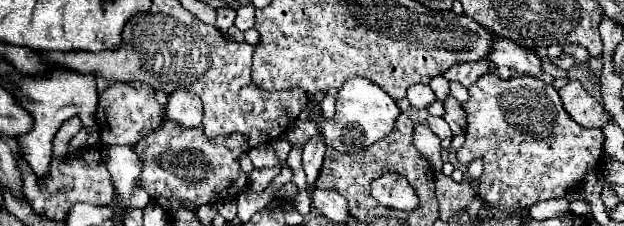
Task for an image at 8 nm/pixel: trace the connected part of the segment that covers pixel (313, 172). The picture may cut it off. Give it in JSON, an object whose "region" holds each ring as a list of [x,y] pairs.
{"region":[[[320,135],[312,137],[312,139],[304,145],[304,151],[302,151],[302,165],[304,165],[308,189],[310,189],[310,187],[314,185],[314,181],[318,179],[324,153],[326,153],[326,145],[324,145],[324,137],[320,137]]]}

